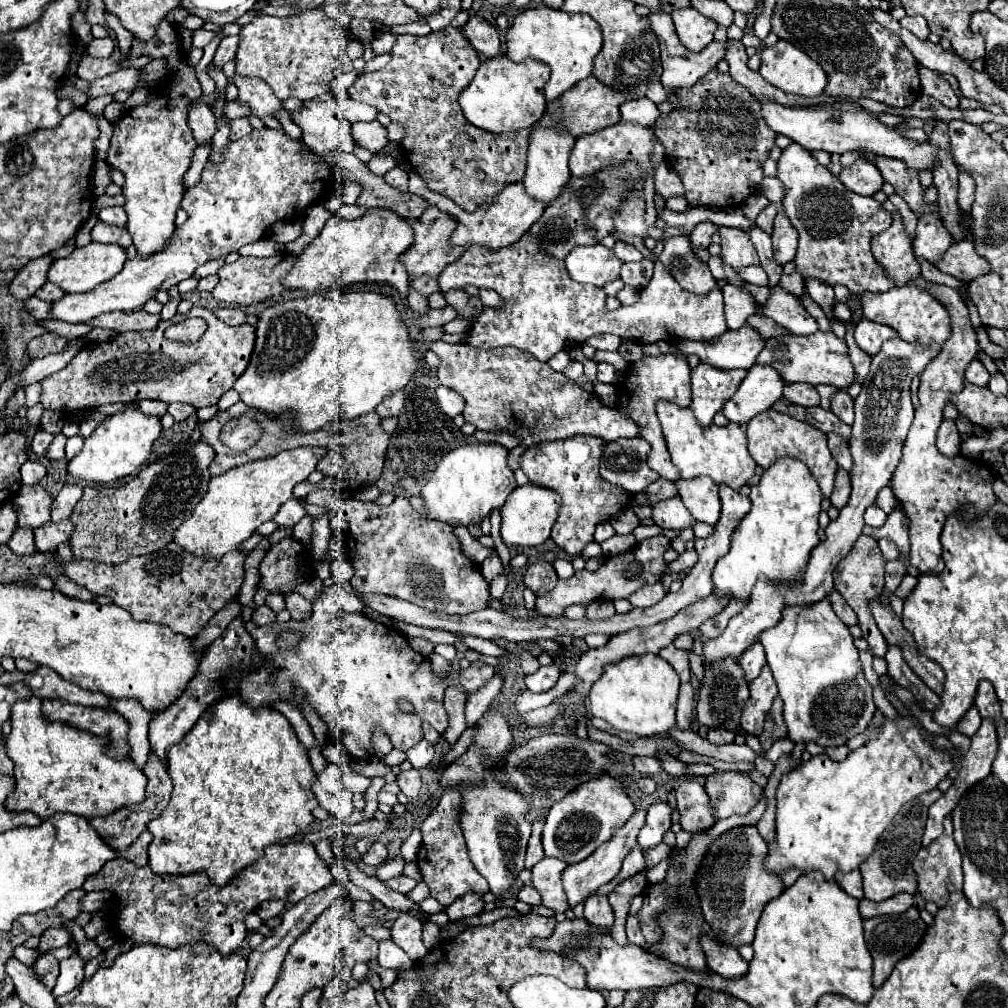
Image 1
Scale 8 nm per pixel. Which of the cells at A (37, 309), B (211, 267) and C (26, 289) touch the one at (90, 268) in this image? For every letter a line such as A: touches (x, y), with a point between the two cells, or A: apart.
A: apart
B: apart
C: touches (47, 270)

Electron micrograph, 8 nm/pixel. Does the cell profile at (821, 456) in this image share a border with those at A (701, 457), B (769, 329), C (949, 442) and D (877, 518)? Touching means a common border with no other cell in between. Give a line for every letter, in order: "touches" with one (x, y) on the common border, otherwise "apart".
A: touches (747, 447)
B: apart
C: apart
D: apart

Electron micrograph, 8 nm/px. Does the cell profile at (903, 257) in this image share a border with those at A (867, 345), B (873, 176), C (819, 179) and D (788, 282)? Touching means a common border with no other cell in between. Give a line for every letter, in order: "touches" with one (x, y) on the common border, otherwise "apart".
A: apart
B: apart
C: touches (876, 258)
D: apart

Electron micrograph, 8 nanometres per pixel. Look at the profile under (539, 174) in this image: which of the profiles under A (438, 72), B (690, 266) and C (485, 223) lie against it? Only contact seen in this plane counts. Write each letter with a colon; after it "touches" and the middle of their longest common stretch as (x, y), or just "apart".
A: touches (526, 156)
B: apart
C: touches (531, 196)

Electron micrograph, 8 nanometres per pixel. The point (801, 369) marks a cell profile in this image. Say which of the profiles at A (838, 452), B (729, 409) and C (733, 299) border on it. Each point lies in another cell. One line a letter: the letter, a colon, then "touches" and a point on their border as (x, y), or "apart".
A: apart
B: touches (772, 369)
C: apart

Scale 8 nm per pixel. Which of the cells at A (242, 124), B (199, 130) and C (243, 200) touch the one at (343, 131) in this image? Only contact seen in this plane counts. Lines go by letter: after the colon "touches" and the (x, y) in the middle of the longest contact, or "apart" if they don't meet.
A: apart
B: apart
C: touches (310, 149)

